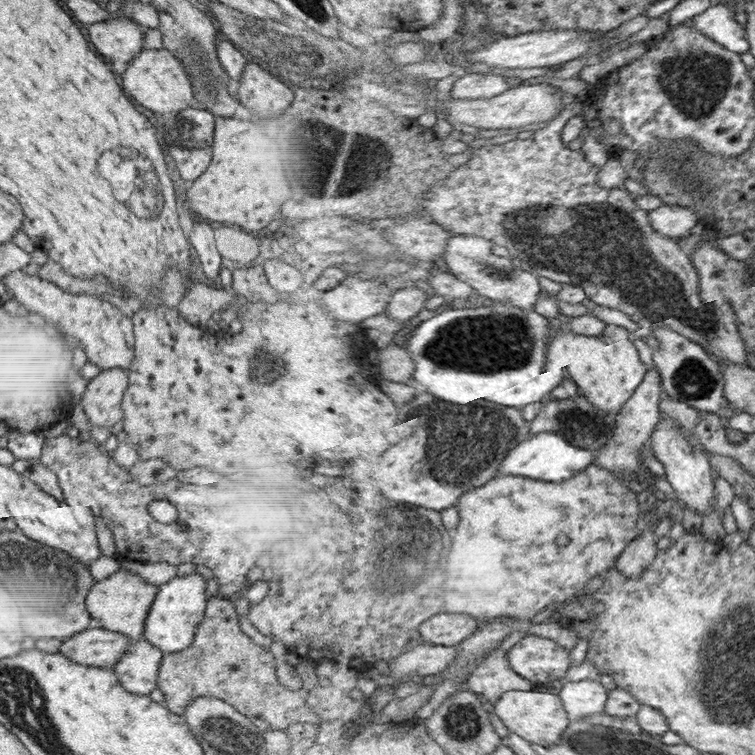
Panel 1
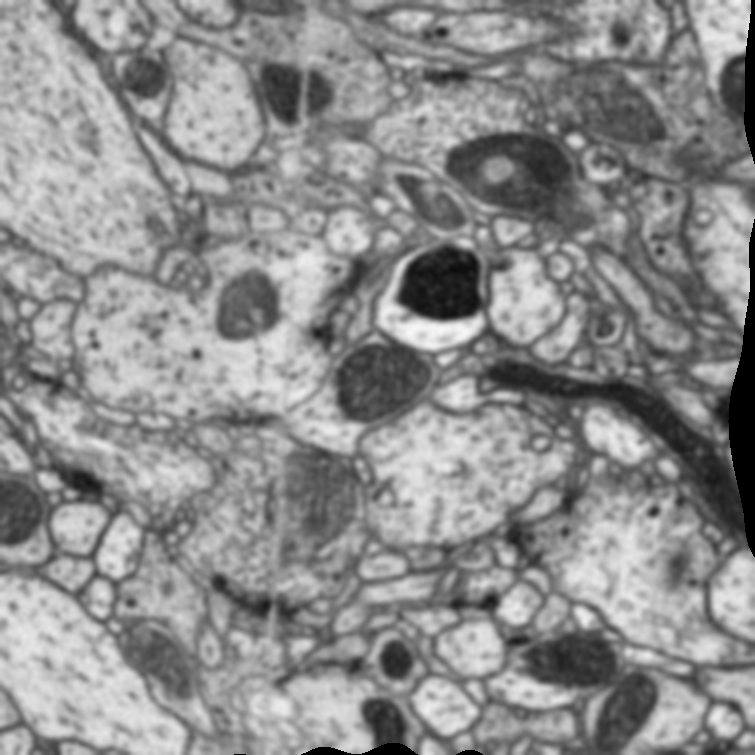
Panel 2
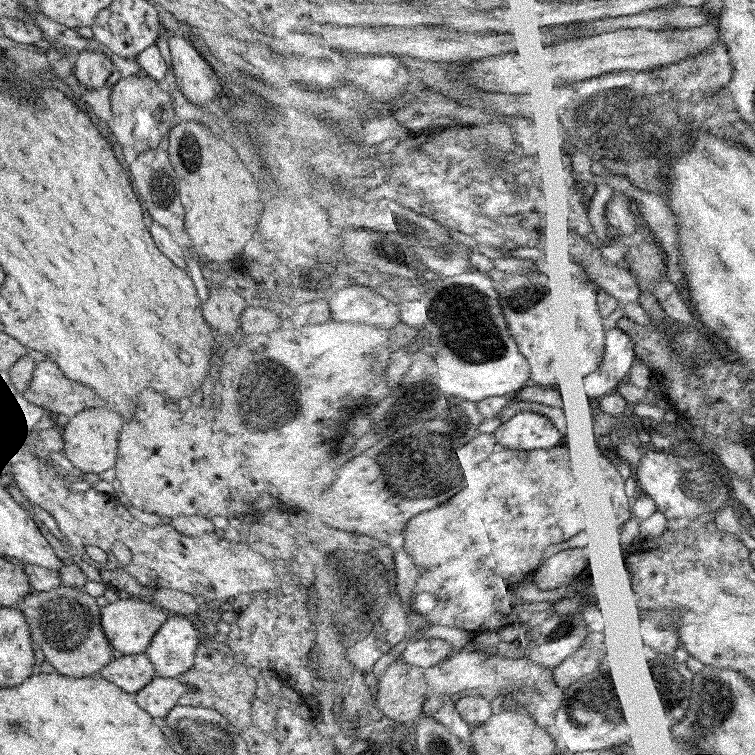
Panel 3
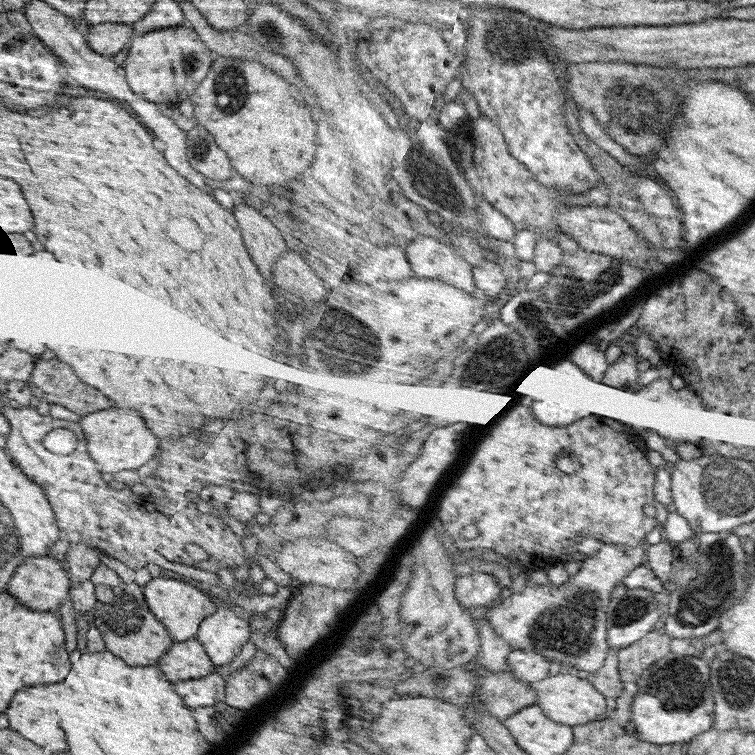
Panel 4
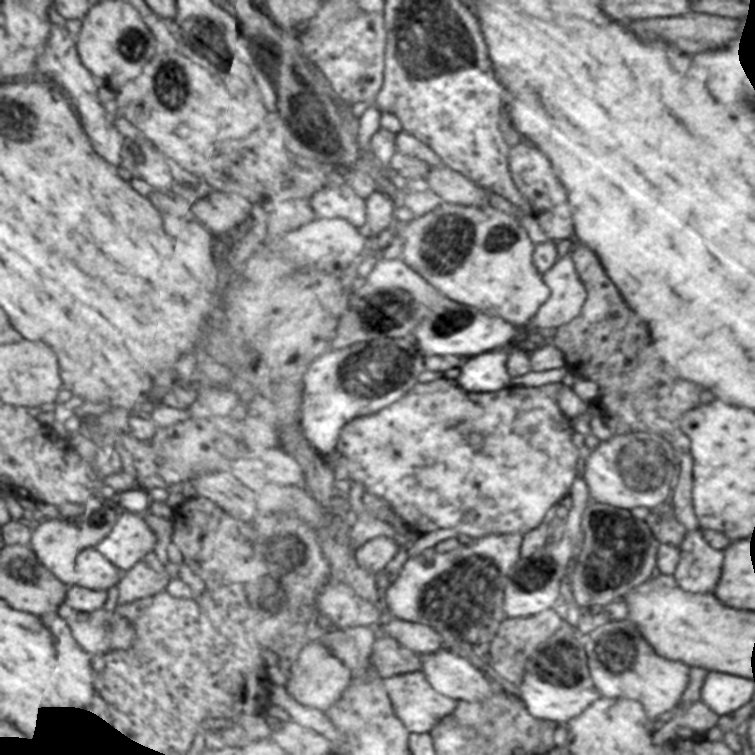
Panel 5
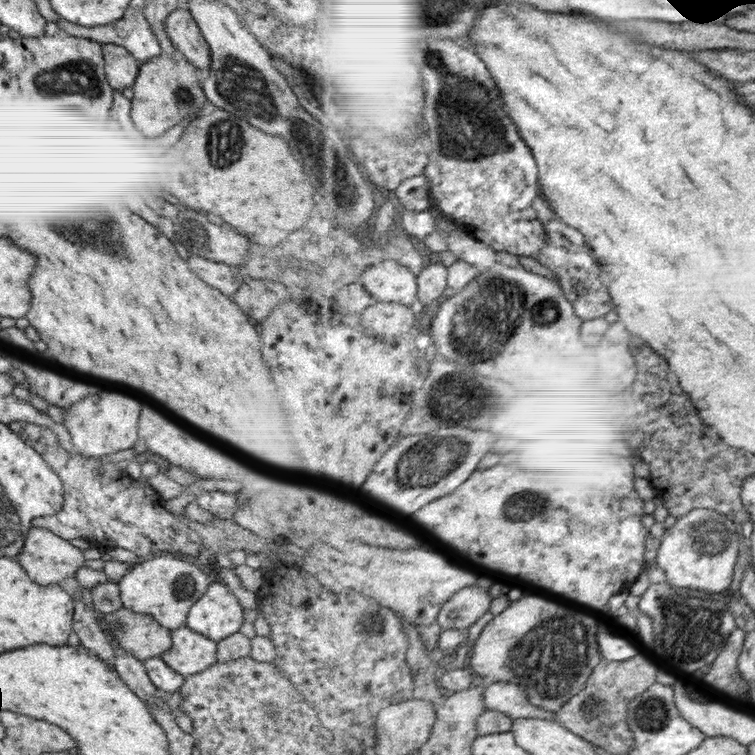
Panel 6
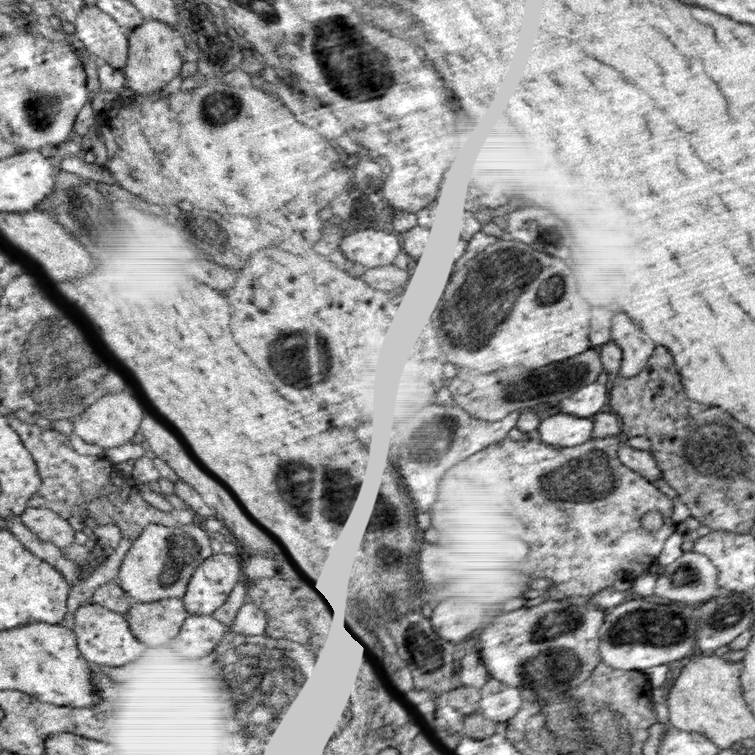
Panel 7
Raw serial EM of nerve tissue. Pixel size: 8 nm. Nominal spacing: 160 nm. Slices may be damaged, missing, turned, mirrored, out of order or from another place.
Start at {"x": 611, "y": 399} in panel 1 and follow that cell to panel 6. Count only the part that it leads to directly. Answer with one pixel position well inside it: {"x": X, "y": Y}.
{"x": 511, "y": 325}

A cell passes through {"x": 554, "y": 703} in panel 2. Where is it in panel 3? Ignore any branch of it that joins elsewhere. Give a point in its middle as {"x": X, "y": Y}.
{"x": 572, "y": 738}

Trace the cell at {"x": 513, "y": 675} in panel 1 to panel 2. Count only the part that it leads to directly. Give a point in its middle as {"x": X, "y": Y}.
{"x": 431, "y": 620}

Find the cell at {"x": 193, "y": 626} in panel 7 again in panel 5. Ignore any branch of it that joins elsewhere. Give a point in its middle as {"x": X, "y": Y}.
{"x": 91, "y": 570}

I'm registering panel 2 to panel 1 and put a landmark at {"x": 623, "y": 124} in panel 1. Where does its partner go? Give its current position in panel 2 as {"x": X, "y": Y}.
{"x": 555, "y": 58}

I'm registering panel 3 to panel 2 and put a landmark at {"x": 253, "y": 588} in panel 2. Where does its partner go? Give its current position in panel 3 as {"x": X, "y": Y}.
{"x": 307, "y": 678}

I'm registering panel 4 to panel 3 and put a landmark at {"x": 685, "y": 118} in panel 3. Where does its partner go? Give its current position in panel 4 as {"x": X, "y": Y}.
{"x": 721, "y": 112}

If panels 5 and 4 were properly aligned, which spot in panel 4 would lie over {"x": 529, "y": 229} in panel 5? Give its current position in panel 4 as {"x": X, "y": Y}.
{"x": 633, "y": 258}

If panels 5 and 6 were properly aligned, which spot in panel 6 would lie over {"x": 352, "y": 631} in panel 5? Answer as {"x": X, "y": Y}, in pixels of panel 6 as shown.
{"x": 437, "y": 697}

